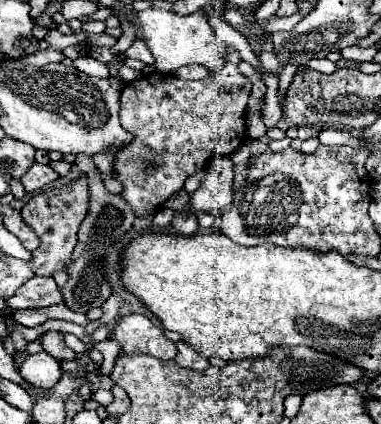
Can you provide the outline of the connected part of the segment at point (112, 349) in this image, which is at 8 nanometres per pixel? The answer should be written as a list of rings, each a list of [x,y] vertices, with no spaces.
[[[106,339],[106,341],[102,341],[102,343],[94,344],[92,348],[98,349],[98,351],[104,355],[104,363],[102,363],[102,367],[100,367],[102,375],[110,375],[110,371],[112,371],[112,367],[114,367],[114,361],[116,361],[120,349],[122,349],[120,343],[114,341],[114,339]]]

